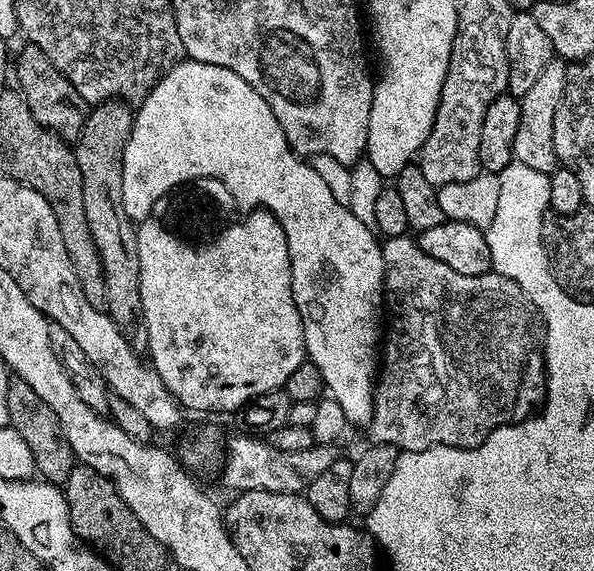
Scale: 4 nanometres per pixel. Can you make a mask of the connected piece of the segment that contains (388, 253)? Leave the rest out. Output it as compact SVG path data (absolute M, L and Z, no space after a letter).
M385 237L381 250L385 264L385 288L383 301L393 312L393 322L388 322L387 336L383 341L383 356L379 361L379 372L375 382L373 399L373 418L367 426L367 433L373 436L374 442L382 445L394 445L399 451L423 451L427 447L446 445L452 449L475 449L484 446L487 435L504 425L514 425L530 416L545 399L545 347L543 344L543 329L539 324L538 314L529 303L529 298L519 287L519 283L510 277L504 277L495 272L481 275L461 275L447 263L432 258L420 249L413 237Z

